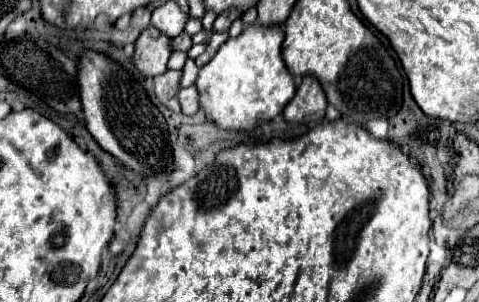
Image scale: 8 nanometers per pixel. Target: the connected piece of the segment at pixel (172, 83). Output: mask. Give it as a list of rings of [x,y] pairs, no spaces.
[[[168,70],[154,78],[154,92],[158,100],[174,112],[180,112],[178,106],[178,90],[182,88],[180,78],[182,78],[182,70]]]

